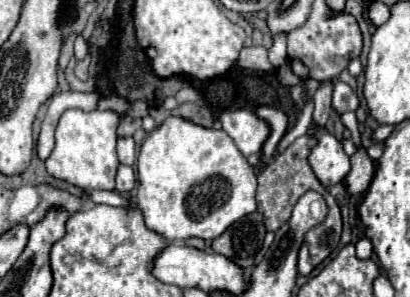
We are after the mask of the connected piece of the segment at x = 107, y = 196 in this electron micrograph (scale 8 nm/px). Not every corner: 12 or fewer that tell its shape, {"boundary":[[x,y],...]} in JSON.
{"boundary":[[91,191],[95,204],[127,205],[114,191]]}

